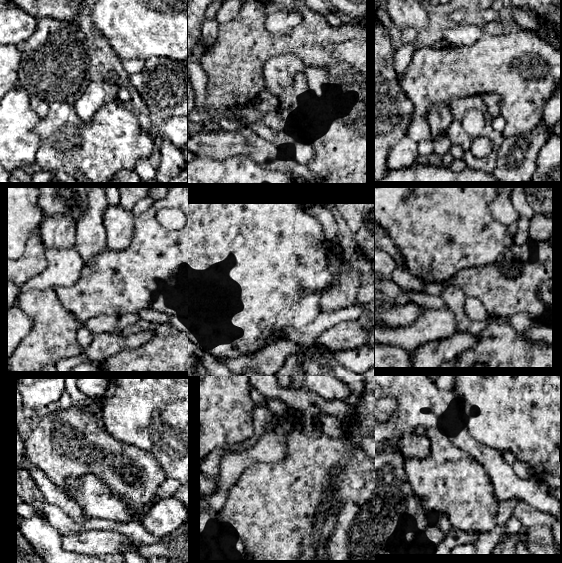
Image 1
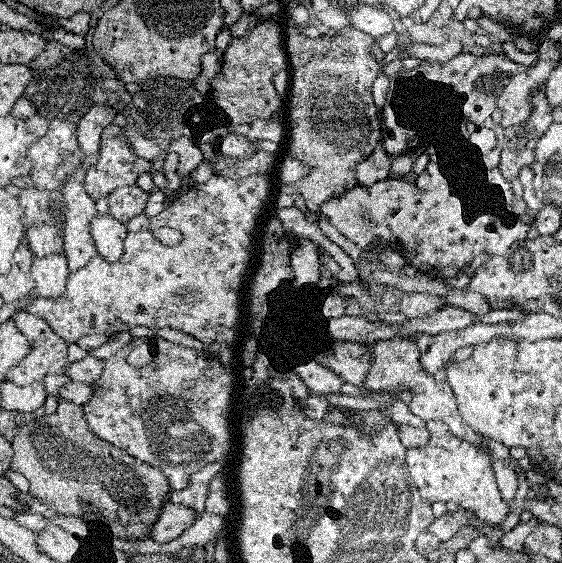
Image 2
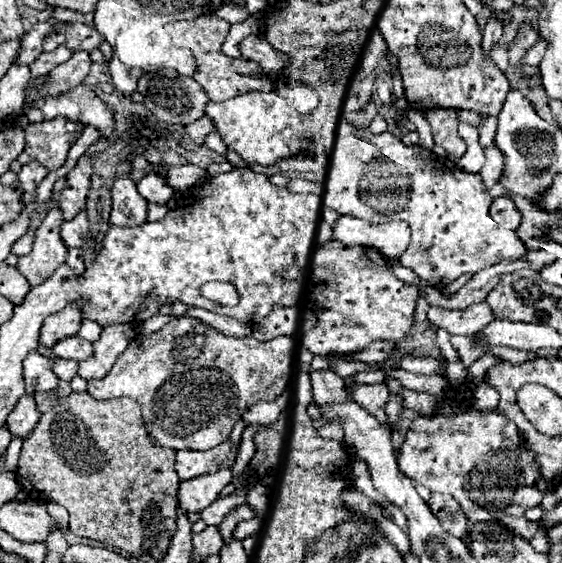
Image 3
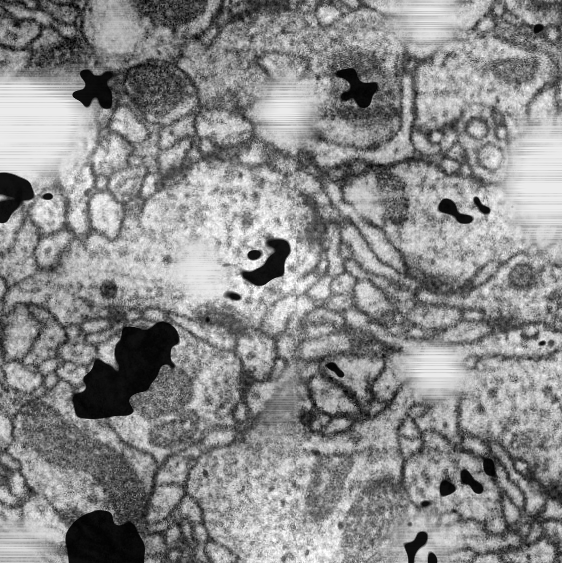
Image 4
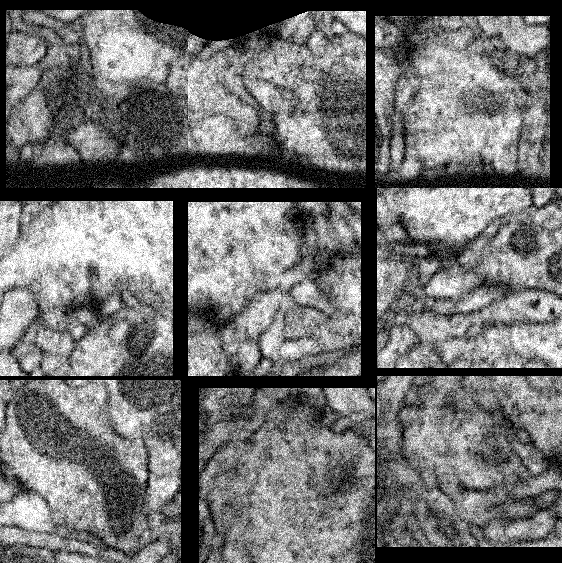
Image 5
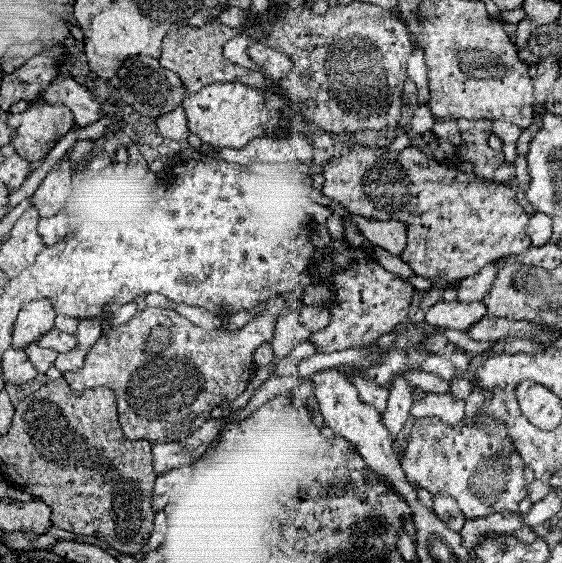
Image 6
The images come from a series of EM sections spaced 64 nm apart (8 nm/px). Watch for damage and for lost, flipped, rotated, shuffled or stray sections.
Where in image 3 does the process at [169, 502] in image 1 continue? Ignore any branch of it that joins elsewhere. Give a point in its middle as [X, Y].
[195, 495]

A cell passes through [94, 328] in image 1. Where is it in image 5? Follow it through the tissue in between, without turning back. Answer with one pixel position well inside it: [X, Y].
[87, 315]

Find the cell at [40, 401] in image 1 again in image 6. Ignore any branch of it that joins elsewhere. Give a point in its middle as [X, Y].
[17, 369]

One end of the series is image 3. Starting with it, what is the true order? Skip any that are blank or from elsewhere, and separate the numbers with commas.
3, 6, 5, 4, 2, 1

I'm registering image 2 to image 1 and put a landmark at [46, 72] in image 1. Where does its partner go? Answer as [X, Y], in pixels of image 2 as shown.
[52, 94]

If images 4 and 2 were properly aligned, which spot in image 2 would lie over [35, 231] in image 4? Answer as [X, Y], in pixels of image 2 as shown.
[31, 246]

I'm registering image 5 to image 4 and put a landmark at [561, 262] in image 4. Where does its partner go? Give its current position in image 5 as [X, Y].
[561, 222]

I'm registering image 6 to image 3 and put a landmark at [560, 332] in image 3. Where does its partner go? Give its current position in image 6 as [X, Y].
[558, 327]

